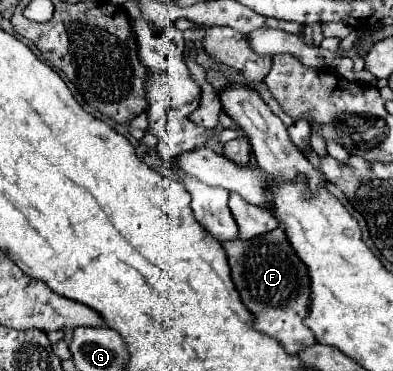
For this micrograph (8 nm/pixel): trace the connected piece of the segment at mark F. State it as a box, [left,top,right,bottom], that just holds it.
[223,227,315,355]

